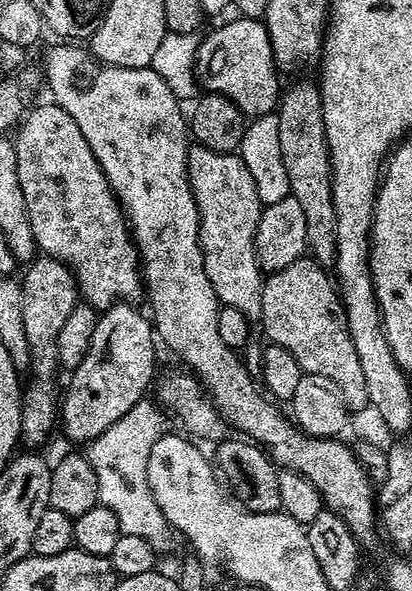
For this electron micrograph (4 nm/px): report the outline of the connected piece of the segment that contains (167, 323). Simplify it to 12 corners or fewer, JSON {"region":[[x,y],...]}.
{"region":[[44,52],[124,211],[150,319],[217,411],[367,546],[378,496],[218,338],[186,116],[150,66]]}

